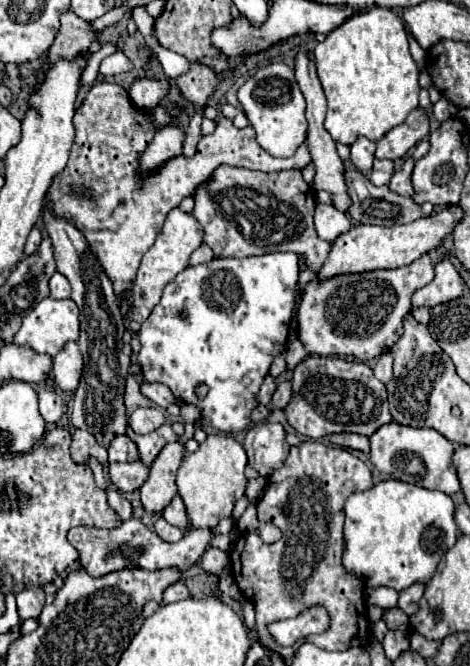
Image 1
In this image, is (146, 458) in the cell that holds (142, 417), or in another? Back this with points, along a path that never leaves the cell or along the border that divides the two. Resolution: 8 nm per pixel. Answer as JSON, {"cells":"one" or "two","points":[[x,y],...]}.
{"cells":"two","points":[[128,427],[131,427],[137,434],[143,435],[153,432],[153,430],[160,428],[163,424],[170,421]]}

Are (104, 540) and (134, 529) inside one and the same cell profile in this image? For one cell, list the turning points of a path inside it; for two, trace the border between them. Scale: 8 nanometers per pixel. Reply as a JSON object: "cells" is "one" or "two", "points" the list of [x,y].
{"cells":"one","points":[[133,527]]}

